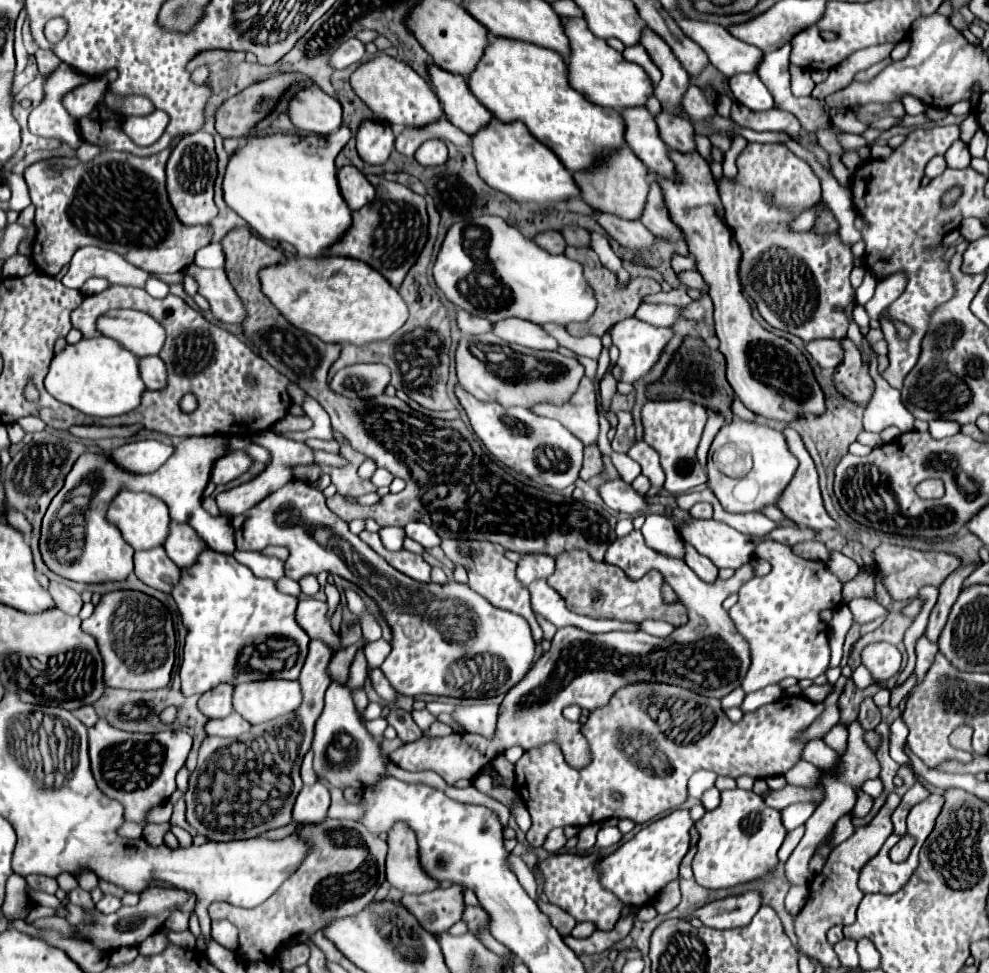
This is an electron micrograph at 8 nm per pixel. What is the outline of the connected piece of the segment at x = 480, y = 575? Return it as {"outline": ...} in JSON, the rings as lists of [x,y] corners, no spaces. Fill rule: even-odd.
{"outline":[[[450,538],[450,540],[442,540],[440,546],[442,546],[442,550],[446,552],[446,556],[456,566],[464,566],[466,568],[466,572],[470,576],[470,588],[474,592],[478,592],[480,596],[484,596],[496,608],[516,612],[516,614],[520,614],[520,616],[524,616],[528,620],[536,644],[540,644],[540,640],[542,640],[542,630],[544,630],[544,638],[548,638],[548,640],[556,634],[557,628],[555,626],[548,624],[546,620],[540,620],[540,616],[534,616],[534,612],[530,608],[530,592],[524,590],[524,586],[520,586],[520,582],[516,580],[516,576],[514,576],[516,564],[512,564],[504,556],[506,550],[500,544],[494,544],[494,542],[474,542],[474,540],[454,540],[454,538]]]}

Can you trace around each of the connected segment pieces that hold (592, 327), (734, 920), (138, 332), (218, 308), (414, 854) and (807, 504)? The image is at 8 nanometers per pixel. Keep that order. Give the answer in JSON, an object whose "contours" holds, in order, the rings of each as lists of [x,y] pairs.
{"contours":[[[[568,246],[568,252],[564,252],[568,258],[580,262],[584,266],[584,276],[588,280],[588,284],[594,288],[596,292],[596,300],[598,300],[598,308],[592,316],[592,320],[584,322],[584,324],[568,324],[568,334],[572,336],[586,336],[586,334],[604,334],[604,330],[610,328],[610,324],[614,324],[616,320],[622,320],[622,316],[634,314],[636,308],[640,306],[642,298],[650,296],[650,294],[658,294],[662,288],[656,280],[652,278],[632,278],[632,284],[628,284],[628,288],[624,288],[624,292],[620,292],[620,288],[616,288],[616,276],[612,276],[612,272],[608,272],[608,268],[604,268],[596,256],[596,252],[592,248],[572,248]]],[[[748,890],[736,896],[726,896],[722,900],[710,902],[690,914],[686,920],[692,920],[696,916],[708,928],[738,928],[748,926],[760,906],[762,894],[756,890]]],[[[112,310],[100,316],[98,328],[104,336],[120,340],[136,356],[158,356],[166,342],[166,330],[150,314],[138,310]]],[[[192,264],[186,274],[192,274],[198,280],[198,292],[210,302],[210,310],[218,320],[228,324],[242,324],[246,320],[246,306],[228,282],[224,270],[200,270]]],[[[396,824],[388,834],[386,880],[402,894],[424,894],[440,886],[436,878],[424,872],[418,856],[416,834],[406,824]]],[[[786,428],[784,430],[784,436],[786,436],[786,442],[792,450],[792,454],[798,458],[800,466],[796,470],[796,476],[792,478],[792,484],[788,484],[788,488],[784,490],[784,496],[780,498],[780,504],[778,508],[784,512],[786,518],[790,518],[792,522],[796,522],[800,528],[812,528],[812,530],[824,530],[824,528],[838,528],[838,522],[832,520],[824,508],[824,502],[822,502],[822,496],[820,496],[820,484],[818,484],[818,472],[816,472],[816,466],[814,466],[814,460],[810,458],[808,450],[804,448],[802,444],[802,438],[796,430],[792,428]]]]}

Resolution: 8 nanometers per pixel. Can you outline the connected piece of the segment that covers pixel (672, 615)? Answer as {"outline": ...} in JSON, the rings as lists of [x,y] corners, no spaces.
{"outline":[[[564,552],[556,558],[556,572],[548,578],[548,584],[566,600],[568,610],[590,618],[614,618],[624,622],[664,620],[672,626],[684,626],[688,622],[688,610],[680,600],[672,604],[664,602],[664,580],[656,570],[648,572],[640,580],[632,580],[612,564],[596,564],[586,552]]]}

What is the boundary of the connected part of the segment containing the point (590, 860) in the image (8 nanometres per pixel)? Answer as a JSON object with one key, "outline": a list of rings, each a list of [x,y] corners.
{"outline":[[[554,854],[540,864],[540,870],[546,878],[544,894],[548,896],[548,900],[552,904],[570,912],[578,922],[588,920],[588,922],[594,922],[598,930],[608,930],[608,928],[614,928],[624,904],[620,904],[620,900],[616,900],[616,896],[612,896],[612,892],[608,892],[600,886],[598,874],[596,874],[598,860],[600,858],[596,854],[590,854],[590,856]]]}

